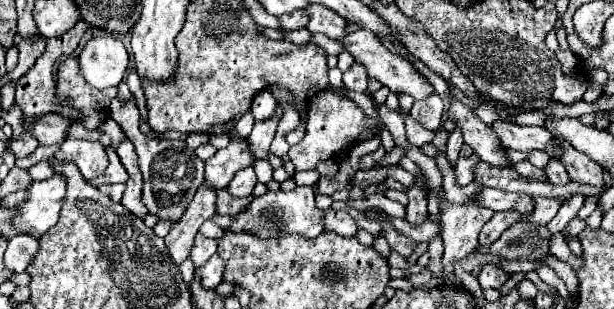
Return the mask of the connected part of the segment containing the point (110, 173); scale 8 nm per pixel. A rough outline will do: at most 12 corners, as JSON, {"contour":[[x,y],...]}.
{"contour":[[106,147],[108,167],[90,183],[126,183],[128,173],[120,163],[116,151]]}

